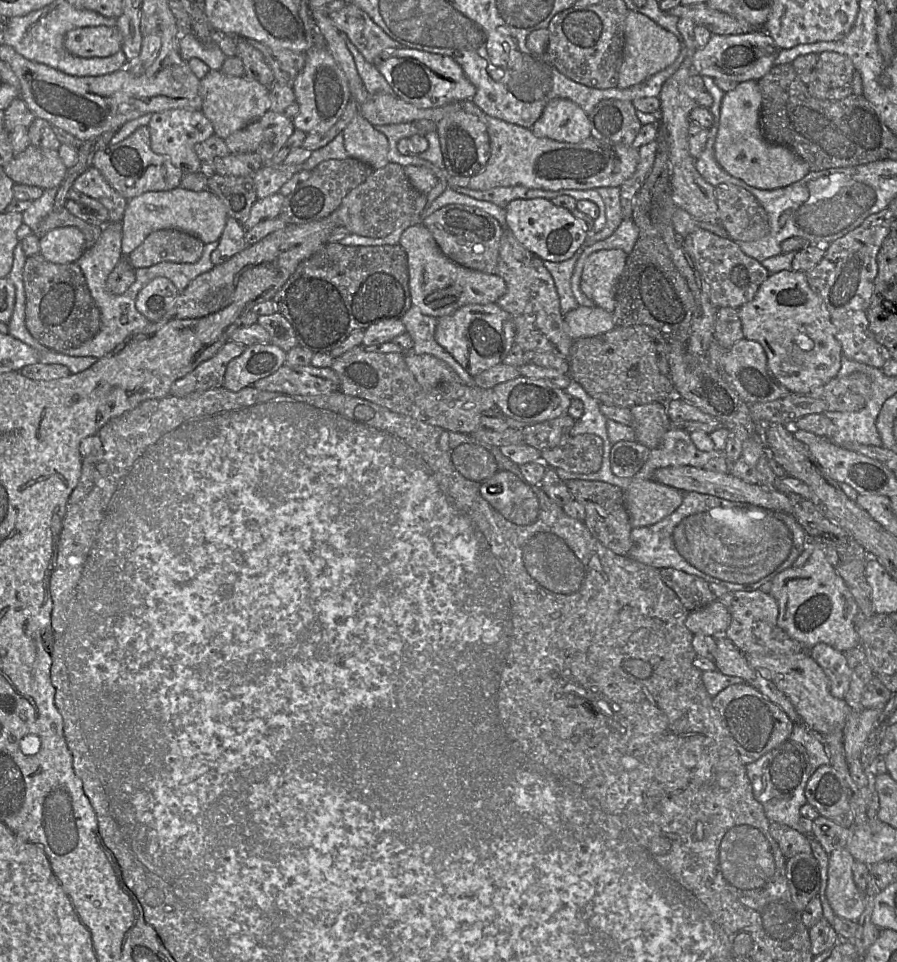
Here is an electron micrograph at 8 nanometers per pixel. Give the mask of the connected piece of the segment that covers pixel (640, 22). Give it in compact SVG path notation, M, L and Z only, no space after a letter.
M629 11L625 21L623 61L619 70L617 88L637 85L674 63L682 48L682 41L663 29L647 16Z

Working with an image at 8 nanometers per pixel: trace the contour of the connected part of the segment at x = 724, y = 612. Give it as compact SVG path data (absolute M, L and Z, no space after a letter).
M719 599L698 610L690 611L685 621L687 628L693 634L714 637L724 635L730 623L731 615Z

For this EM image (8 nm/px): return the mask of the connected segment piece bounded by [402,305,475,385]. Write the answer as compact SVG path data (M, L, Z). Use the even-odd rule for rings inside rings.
M412 305L402 318L406 331L413 339L413 348L403 353L430 354L444 361L466 385L475 385L473 377L435 340L438 318L425 315L420 308Z

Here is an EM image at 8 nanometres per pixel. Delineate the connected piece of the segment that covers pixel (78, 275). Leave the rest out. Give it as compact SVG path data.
M39 253L27 257L23 283L26 327L45 347L64 354L64 351L81 346L99 332L101 312L76 262L55 264Z

